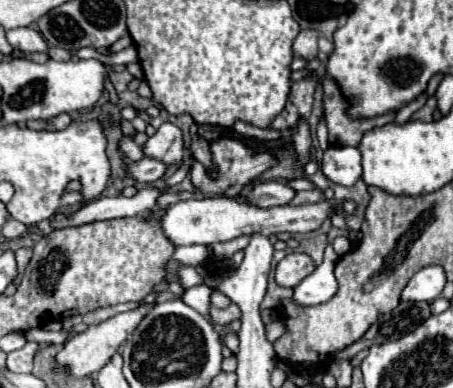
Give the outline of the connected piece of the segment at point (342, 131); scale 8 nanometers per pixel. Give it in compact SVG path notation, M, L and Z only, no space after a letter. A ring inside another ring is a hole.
M323 80L323 110L331 146L359 146L365 132L389 124L395 116L395 112L389 112L379 118L351 120L347 116L347 106L337 84L333 80Z

